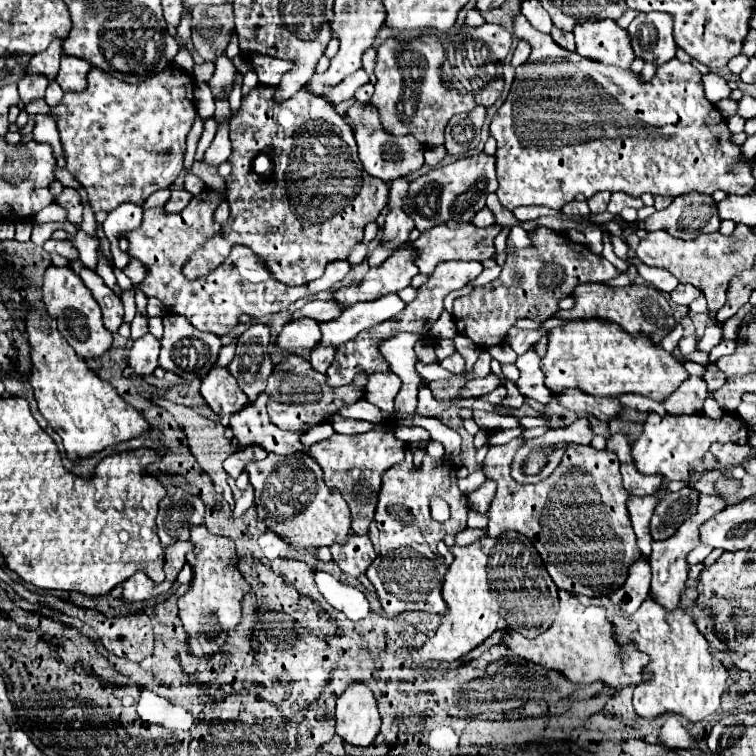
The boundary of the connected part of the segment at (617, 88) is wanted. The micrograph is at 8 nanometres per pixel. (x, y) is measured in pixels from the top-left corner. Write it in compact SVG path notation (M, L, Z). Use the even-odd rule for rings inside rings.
M516 15L516 17L514 17L514 33L518 35L518 39L524 39L524 41L528 41L528 43L532 45L532 53L530 53L530 57L528 57L528 61L526 61L524 65L516 67L516 81L512 83L510 95L506 97L504 105L496 111L496 115L492 117L492 123L490 123L490 133L492 133L492 137L494 137L496 143L498 143L498 149L496 149L496 175L498 175L498 183L500 183L500 187L498 187L498 197L500 197L500 203L502 203L506 209L512 211L512 209L516 209L516 207L520 207L520 205L542 205L542 207L550 207L550 209L560 211L566 203L574 201L574 197L576 197L578 193L582 193L582 195L586 195L586 197L592 197L594 193L600 193L600 191L610 191L610 193L622 191L622 193L628 193L628 195L632 195L632 197L640 197L642 193L678 197L678 195L686 195L686 193L692 193L692 191L712 195L716 189L726 191L726 193L736 193L736 195L746 195L746 193L752 193L752 191L754 191L754 177L752 177L752 173L750 173L752 163L750 163L750 161L746 161L746 163L740 161L740 147L734 147L734 145L730 143L730 131L728 131L728 127L726 127L726 119L724 119L724 117L720 115L720 111L704 97L702 75L700 75L690 63L680 63L678 59L672 59L672 61L668 61L668 63L664 63L664 65L658 67L658 71L656 71L656 75L652 77L652 81L642 83L642 81L640 81L640 75L636 75L636 73L632 73L632 71L628 71L628 69L618 69L618 67L614 67L614 65L600 65L598 61L588 61L588 59L580 57L578 53L570 53L570 51L558 47L558 45L552 41L550 35L536 31L536 29L528 23L528 19L526 19L524 15ZM548 61L568 61L568 65L572 65L572 85L576 85L576 89L600 89L600 93L604 93L604 97L612 97L612 101L616 101L618 113L616 113L616 109L612 107L612 103L602 101L602 105L606 107L606 133L602 133L602 135L596 137L596 135L590 135L590 131L586 131L586 127L582 127L582 129L580 129L580 127L576 127L576 129L566 129L564 125L554 125L554 123L552 123L552 127L550 127L550 125L546 125L544 113L542 113L542 117L540 117L540 113L536 115L536 111L534 111L534 107L532 107L532 65L544 65L544 75L548 75Z

